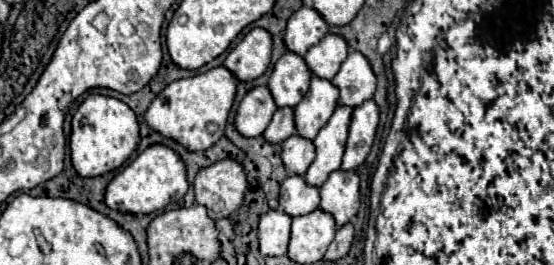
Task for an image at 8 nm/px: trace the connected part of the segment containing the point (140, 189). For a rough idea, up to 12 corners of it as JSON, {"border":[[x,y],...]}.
{"border":[[152,144],[106,188],[120,212],[152,214],[182,200],[186,164]]}

